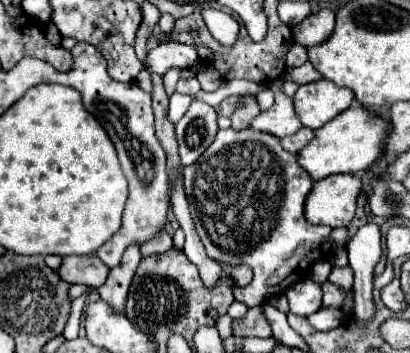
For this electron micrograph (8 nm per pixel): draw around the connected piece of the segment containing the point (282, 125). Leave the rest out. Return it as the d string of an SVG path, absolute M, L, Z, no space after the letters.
M275 79L269 87L275 95L275 103L269 111L259 113L249 127L255 131L277 135L277 137L287 137L287 135L297 133L303 127L303 123L299 121L299 117L295 113L293 99L283 93L283 81Z

